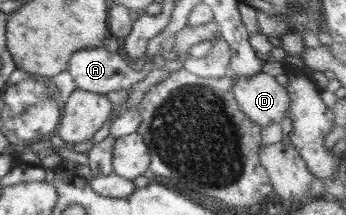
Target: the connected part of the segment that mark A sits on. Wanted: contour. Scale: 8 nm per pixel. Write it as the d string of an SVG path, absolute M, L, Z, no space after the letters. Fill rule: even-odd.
M104 47L89 48L72 53L68 63L68 72L73 76L79 89L98 94L129 90L145 77L145 71L131 64L122 53L110 52Z

